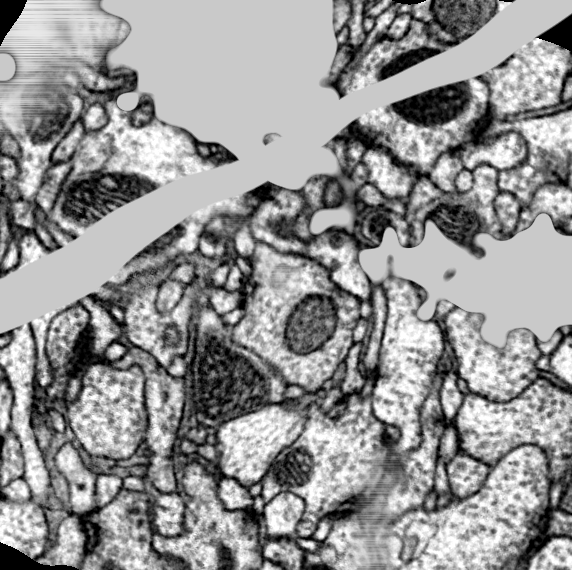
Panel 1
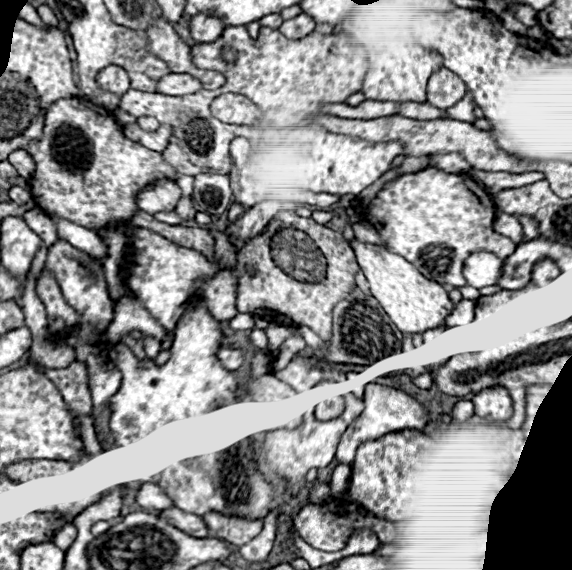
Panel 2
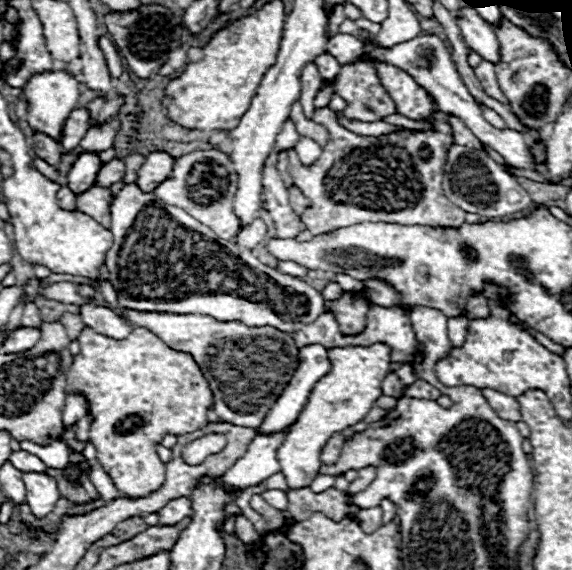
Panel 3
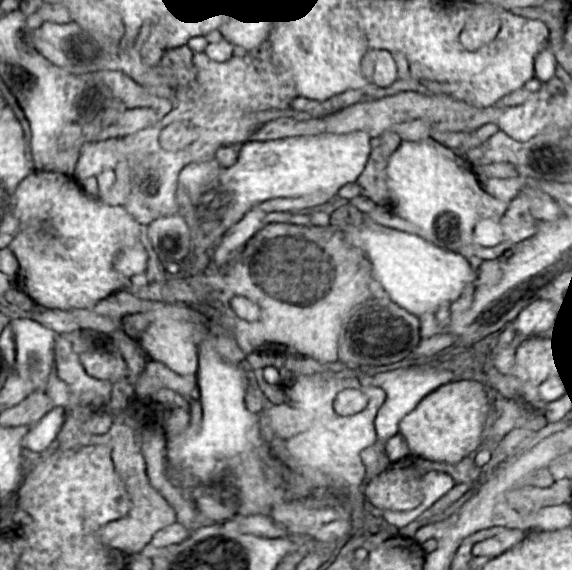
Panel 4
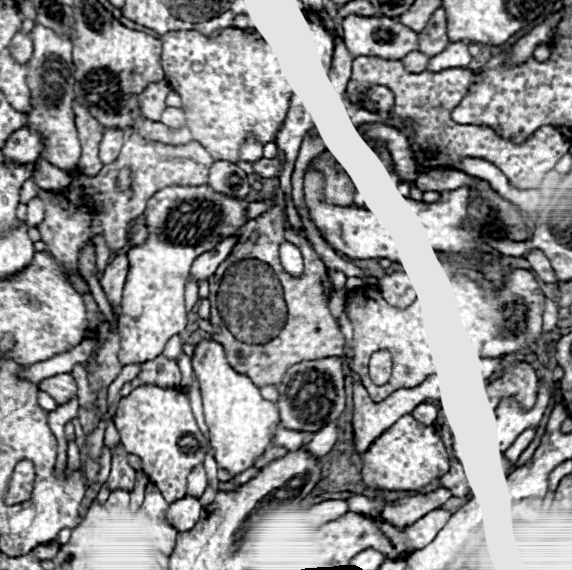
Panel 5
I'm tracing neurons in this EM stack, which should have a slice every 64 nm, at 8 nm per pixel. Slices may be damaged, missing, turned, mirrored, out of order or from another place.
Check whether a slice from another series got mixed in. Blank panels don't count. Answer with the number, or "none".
3

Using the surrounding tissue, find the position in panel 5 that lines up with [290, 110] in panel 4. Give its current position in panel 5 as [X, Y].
[96, 290]

